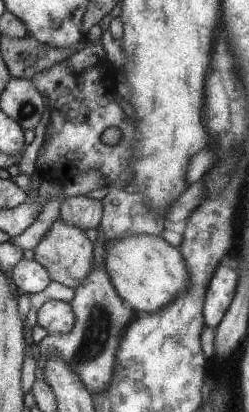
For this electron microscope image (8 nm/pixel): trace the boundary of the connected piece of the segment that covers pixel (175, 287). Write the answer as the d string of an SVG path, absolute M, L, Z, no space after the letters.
M126 235L126 237L118 236L117 239L108 240L104 244L103 259L115 293L126 305L130 305L131 311L136 311L136 315L137 313L154 313L158 307L164 307L188 287L188 271L186 271L182 255L178 248L172 247L160 235Z

